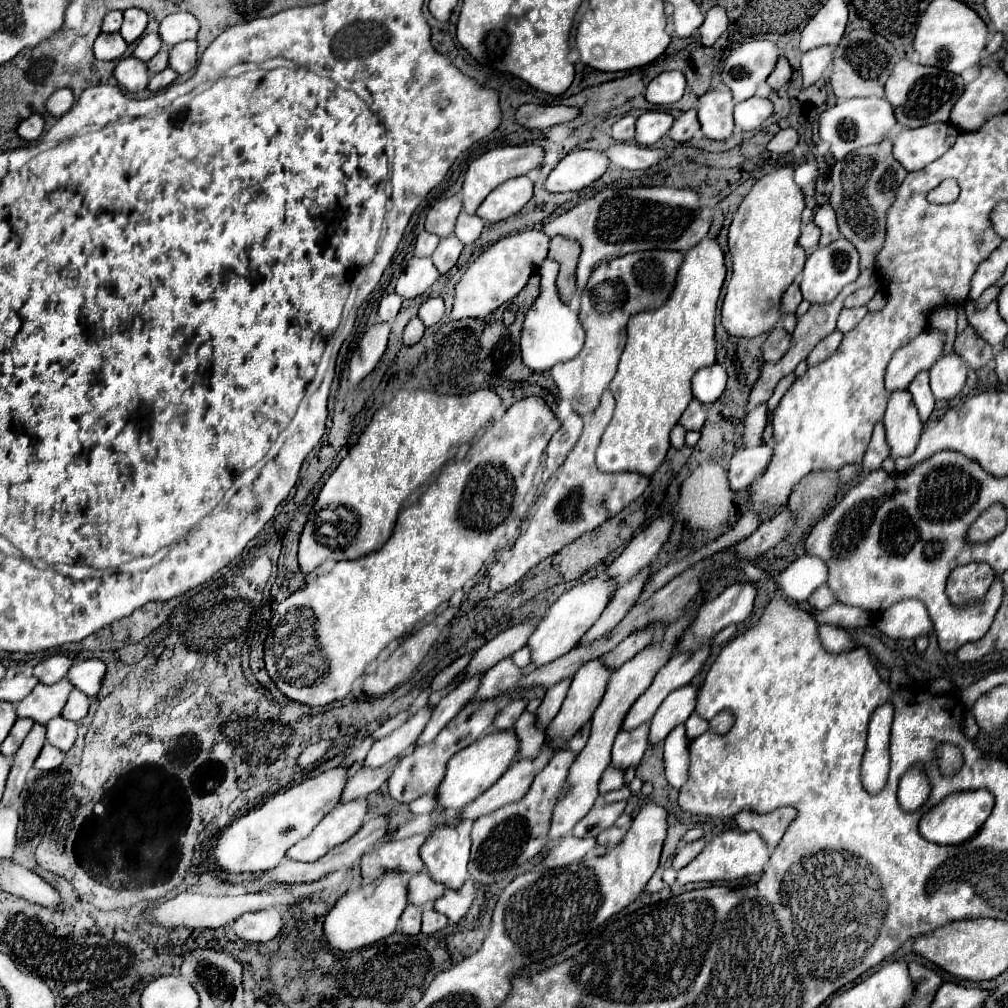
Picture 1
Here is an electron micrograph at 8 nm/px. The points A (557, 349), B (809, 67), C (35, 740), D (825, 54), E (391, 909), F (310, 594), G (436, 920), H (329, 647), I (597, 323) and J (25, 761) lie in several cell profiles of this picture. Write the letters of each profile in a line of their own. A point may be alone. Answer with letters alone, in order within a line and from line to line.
A
B D
C J
E
F H
G
I

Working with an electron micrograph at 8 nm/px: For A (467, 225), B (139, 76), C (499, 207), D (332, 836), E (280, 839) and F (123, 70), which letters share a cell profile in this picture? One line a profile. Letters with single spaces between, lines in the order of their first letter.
A
B F
C
D
E

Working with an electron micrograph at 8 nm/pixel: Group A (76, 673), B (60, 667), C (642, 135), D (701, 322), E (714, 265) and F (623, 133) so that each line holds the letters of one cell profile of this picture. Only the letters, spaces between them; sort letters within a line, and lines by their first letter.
A
B
C
D E
F

